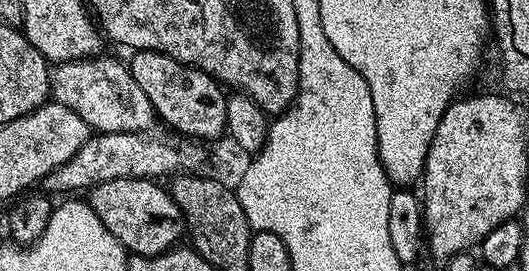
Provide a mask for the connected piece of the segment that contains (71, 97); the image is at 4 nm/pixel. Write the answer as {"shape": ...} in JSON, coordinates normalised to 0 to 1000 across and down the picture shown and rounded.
{"shape":[[[200,207],[151,214],[140,229],[110,229],[98,247],[93,280],[93,339],[98,373],[119,384],[142,413],[166,458],[170,483],[187,494],[240,487],[270,494],[287,483],[293,424],[285,369],[270,343],[270,325],[255,310],[242,240],[219,229]]]}

